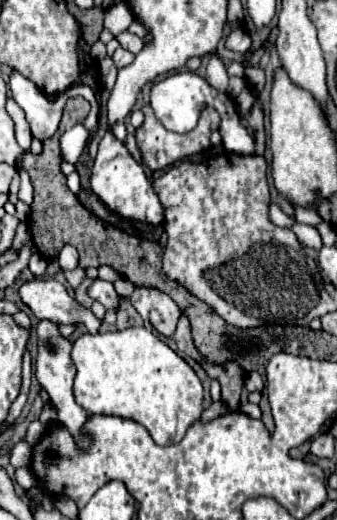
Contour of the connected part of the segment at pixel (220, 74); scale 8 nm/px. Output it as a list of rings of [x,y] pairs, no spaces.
[[[212,54],[210,62],[208,62],[206,80],[208,80],[216,90],[226,92],[226,88],[228,88],[228,74],[226,74],[226,68],[224,68],[224,64],[218,60],[216,54]]]

